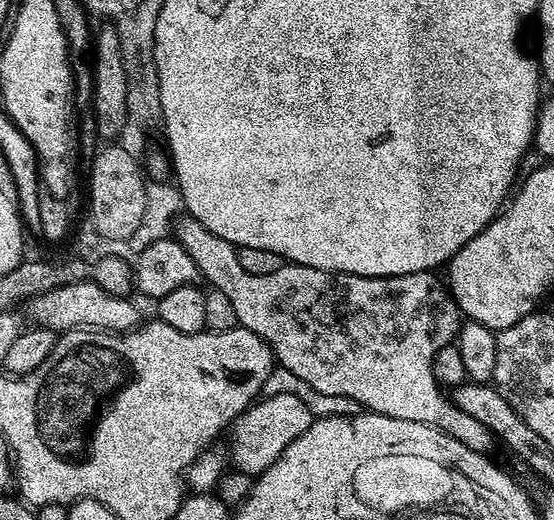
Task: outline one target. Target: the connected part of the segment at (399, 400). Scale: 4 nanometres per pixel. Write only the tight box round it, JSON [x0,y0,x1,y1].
[172,216,496,453]

